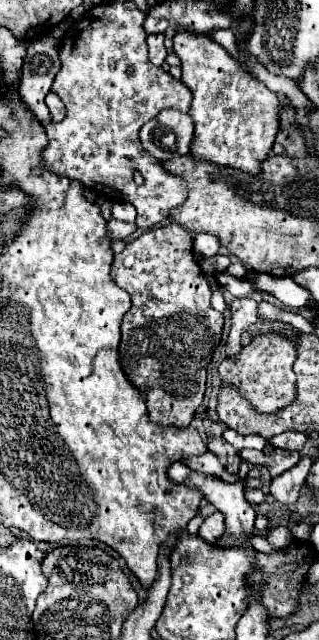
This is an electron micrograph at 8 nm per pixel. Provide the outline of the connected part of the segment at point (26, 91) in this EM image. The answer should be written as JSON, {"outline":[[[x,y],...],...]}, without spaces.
{"outline":[[[41,36],[27,44],[27,56],[21,70],[21,100],[33,110],[33,114],[45,124],[49,120],[49,108],[45,96],[51,90],[53,78],[61,68],[59,42],[53,36]]]}

